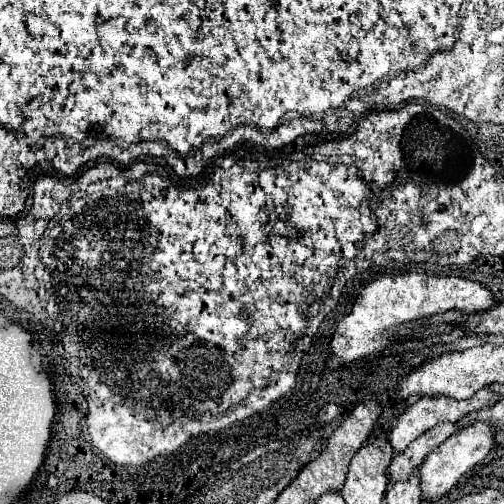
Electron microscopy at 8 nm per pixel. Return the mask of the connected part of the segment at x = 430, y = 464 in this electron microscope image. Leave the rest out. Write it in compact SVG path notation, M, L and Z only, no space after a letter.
M473 423L467 429L453 433L445 443L441 443L431 455L427 455L419 467L419 479L421 479L421 497L425 503L439 501L445 497L457 483L459 479L473 469L479 461L487 457L487 453L493 449L493 431L485 423Z

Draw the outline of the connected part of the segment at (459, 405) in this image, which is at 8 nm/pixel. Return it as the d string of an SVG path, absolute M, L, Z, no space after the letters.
M481 389L477 391L471 399L465 399L465 401L455 401L455 399L449 399L449 397L435 397L435 399L429 399L429 397L423 397L419 399L417 403L409 405L407 411L403 411L391 425L389 433L387 433L387 439L391 443L391 447L395 449L395 453L403 453L407 449L407 445L411 441L415 441L419 435L423 435L425 431L429 431L431 427L439 425L439 423L445 423L445 421L451 421L451 423L457 423L461 417L465 417L467 413L471 411L477 411L477 409L483 409L483 407L489 407L493 403L497 403L499 397L489 391L489 389Z

